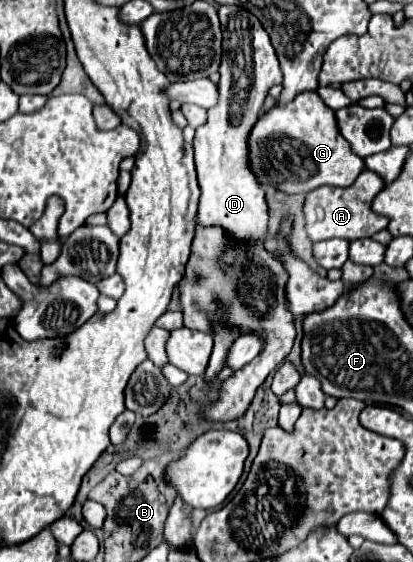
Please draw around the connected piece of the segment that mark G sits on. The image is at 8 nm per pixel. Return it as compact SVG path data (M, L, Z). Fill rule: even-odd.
M316 91L298 93L286 105L276 103L250 131L250 169L260 185L274 185L286 195L310 193L320 185L348 187L364 169L364 161L352 153L340 135L334 111Z

